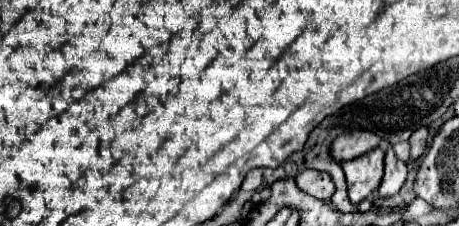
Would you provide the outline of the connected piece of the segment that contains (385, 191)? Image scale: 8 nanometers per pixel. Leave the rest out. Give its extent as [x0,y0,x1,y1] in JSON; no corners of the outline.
[378,145,406,197]

